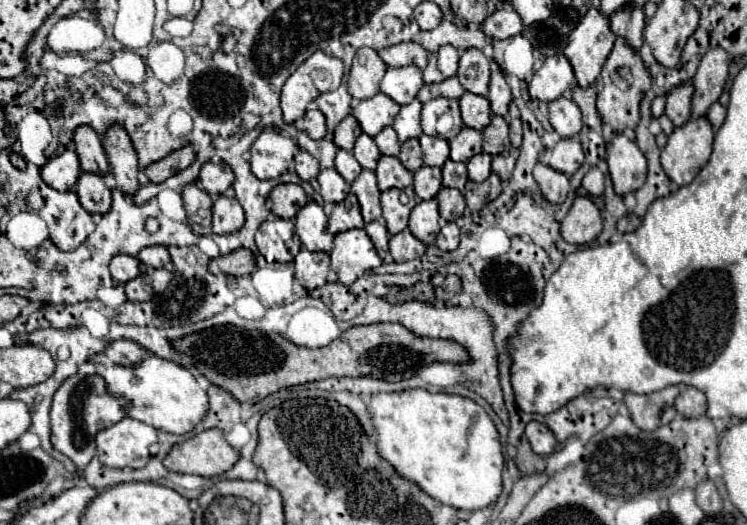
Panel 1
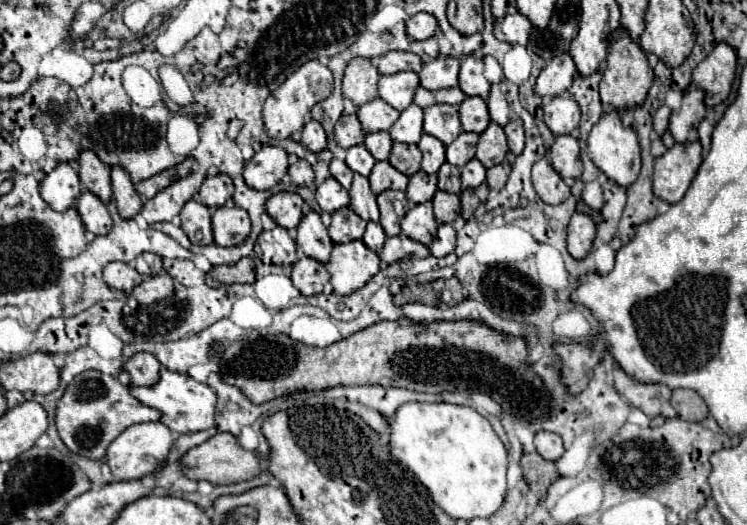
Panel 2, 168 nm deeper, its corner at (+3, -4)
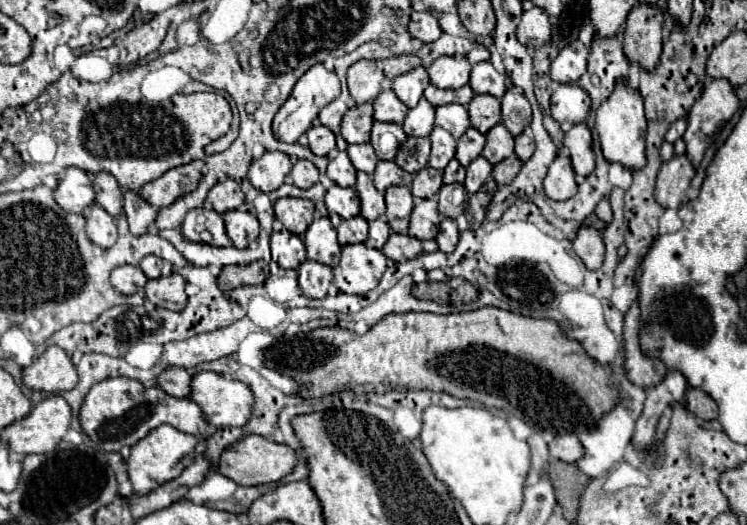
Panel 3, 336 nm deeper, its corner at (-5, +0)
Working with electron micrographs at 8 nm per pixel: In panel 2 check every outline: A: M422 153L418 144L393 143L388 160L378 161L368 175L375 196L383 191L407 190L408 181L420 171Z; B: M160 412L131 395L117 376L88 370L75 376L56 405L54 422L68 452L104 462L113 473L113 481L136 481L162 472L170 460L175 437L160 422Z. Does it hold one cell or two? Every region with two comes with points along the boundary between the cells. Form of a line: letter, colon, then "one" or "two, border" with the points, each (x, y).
A: two, border (388, 159), (388, 162), (394, 168), (408, 178)
B: two, border (159, 421), (131, 424), (108, 445), (104, 461)

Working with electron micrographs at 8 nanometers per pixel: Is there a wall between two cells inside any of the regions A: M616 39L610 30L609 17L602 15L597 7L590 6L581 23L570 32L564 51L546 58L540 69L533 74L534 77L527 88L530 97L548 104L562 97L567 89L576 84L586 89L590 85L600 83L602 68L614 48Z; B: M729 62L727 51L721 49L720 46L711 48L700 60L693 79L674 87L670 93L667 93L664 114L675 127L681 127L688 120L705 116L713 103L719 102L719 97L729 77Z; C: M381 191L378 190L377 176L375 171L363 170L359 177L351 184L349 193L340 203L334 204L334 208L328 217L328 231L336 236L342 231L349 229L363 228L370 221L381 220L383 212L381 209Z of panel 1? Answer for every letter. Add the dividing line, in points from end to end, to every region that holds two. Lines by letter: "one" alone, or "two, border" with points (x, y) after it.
A: two, border (561, 53), (568, 60), (577, 83)
B: two, border (692, 81), (693, 92), (690, 99), (691, 118)
C: two, border (351, 191), (359, 203), (360, 214), (365, 223)

